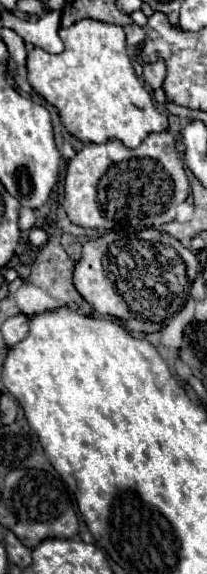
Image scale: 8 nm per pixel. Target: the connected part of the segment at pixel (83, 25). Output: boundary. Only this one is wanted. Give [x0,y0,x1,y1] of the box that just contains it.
[28,20,168,148]

